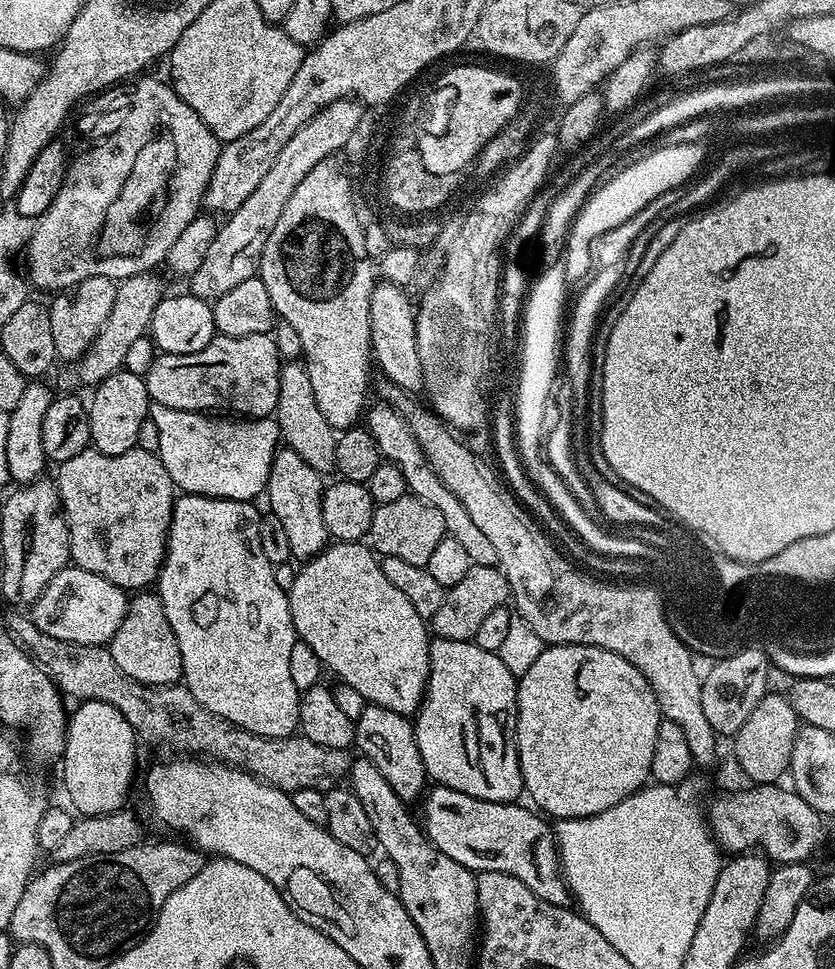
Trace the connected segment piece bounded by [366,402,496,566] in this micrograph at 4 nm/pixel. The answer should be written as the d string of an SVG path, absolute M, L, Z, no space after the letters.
M376 402L376 405L374 404L367 409L366 427L369 434L376 440L381 457L387 463L398 466L398 470L402 470L411 495L422 498L422 502L430 502L430 506L438 506L438 510L446 522L447 535L452 536L454 542L460 543L466 549L466 554L470 557L472 565L495 565L496 551L493 544L488 541L486 534L482 534L479 526L470 519L470 514L466 514L466 506L462 506L462 502L458 502L458 498L454 498L454 494L450 494L450 490L446 490L442 478L438 478L438 474L432 472L432 468L424 458L422 446L418 446L407 420L387 402Z

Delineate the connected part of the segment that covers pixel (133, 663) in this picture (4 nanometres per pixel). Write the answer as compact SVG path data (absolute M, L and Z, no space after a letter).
M140 590L129 599L126 618L122 618L122 626L114 634L114 638L106 645L108 652L118 665L118 670L136 682L150 686L166 686L167 684L181 683L184 671L182 670L182 650L178 650L178 638L174 638L174 630L170 630L170 621L166 618L166 610L162 610L159 595L152 590Z

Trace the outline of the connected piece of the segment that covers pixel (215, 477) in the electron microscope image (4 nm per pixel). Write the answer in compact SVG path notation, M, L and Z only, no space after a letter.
M161 404L151 405L150 419L158 426L162 466L166 466L166 474L181 493L252 502L267 489L270 466L282 444L275 419L229 418L224 414L174 410Z

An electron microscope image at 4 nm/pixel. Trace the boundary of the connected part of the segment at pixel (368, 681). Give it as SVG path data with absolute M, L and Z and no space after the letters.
M329 543L323 552L297 571L294 586L286 591L298 640L309 644L328 672L332 671L342 683L349 684L368 704L377 704L406 717L419 712L430 670L430 628L406 599L406 594L382 574L377 553L367 543Z

